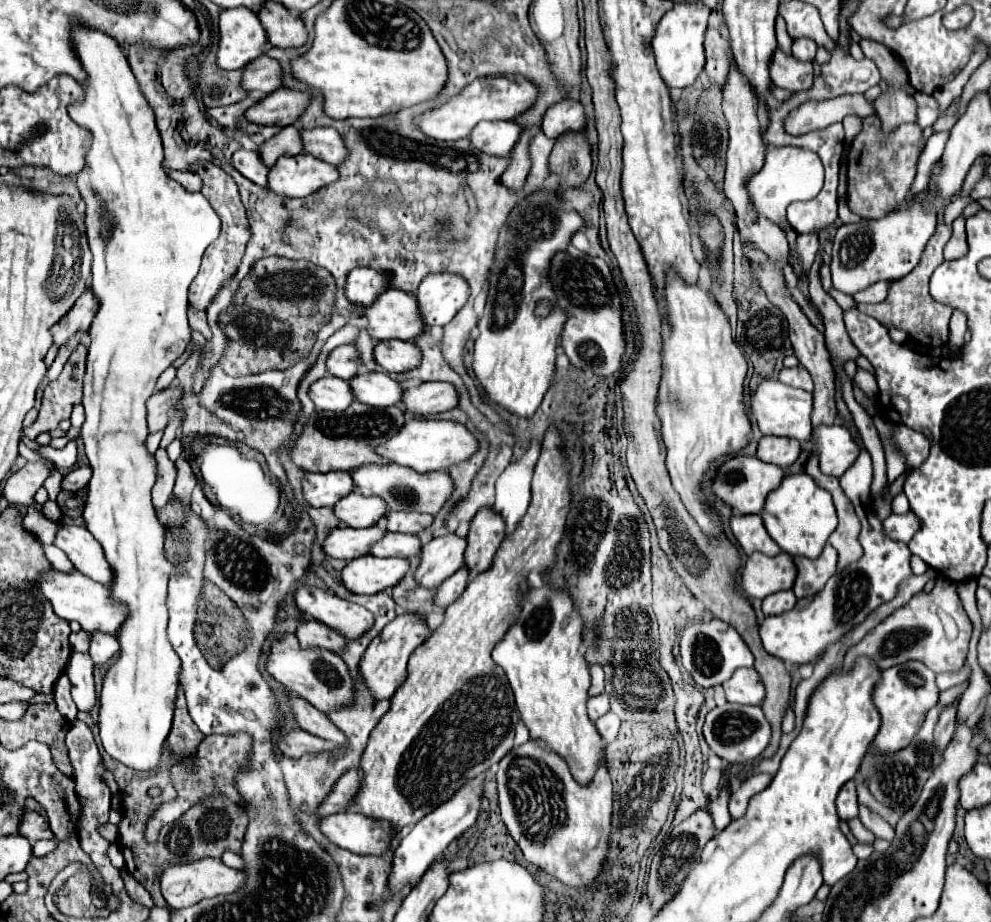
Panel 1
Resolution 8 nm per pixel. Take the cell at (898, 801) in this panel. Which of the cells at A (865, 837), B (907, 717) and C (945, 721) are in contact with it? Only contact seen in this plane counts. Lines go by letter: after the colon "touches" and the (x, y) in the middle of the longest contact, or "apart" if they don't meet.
A: apart
B: touches (910, 743)
C: touches (933, 732)

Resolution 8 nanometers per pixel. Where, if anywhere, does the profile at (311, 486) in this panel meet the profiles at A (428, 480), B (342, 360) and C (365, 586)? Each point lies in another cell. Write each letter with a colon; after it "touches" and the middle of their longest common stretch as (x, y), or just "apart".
A: touches (352, 481)
B: apart
C: apart

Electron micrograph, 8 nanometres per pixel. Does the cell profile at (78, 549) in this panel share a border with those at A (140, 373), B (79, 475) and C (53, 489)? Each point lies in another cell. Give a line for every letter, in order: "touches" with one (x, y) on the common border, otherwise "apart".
A: touches (104, 553)
B: apart
C: apart

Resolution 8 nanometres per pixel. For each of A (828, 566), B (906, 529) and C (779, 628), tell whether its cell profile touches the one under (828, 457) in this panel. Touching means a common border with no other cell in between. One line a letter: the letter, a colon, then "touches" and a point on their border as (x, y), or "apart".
A: apart
B: apart
C: touches (851, 464)

